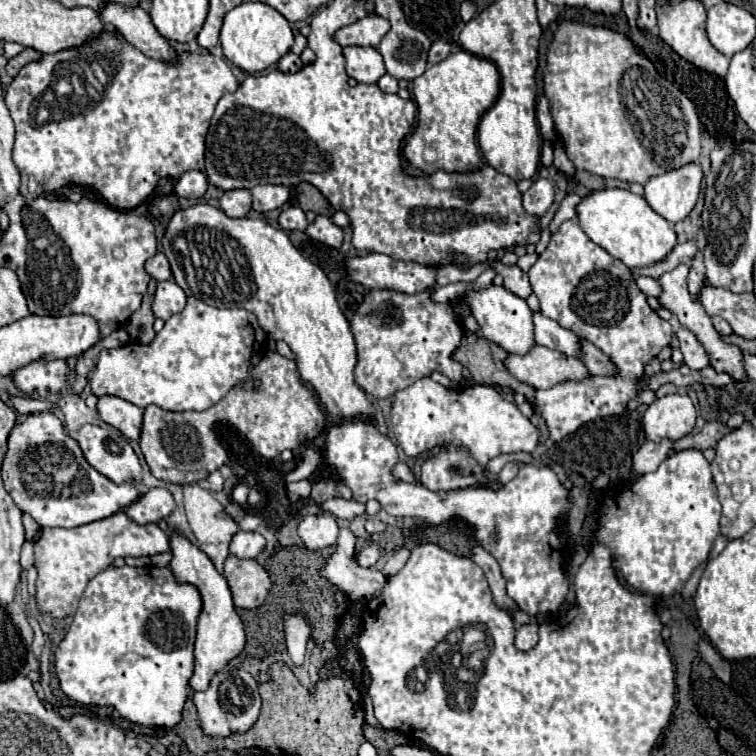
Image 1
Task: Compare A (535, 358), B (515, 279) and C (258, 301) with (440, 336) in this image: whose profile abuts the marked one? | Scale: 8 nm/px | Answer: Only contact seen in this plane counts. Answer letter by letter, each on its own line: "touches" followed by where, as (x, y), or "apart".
A: apart
B: apart
C: touches (356, 358)

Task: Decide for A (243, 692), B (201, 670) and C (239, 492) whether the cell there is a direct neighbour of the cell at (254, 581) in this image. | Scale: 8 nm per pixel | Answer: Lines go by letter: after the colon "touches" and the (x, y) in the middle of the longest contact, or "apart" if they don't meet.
A: apart
B: touches (230, 591)
C: apart

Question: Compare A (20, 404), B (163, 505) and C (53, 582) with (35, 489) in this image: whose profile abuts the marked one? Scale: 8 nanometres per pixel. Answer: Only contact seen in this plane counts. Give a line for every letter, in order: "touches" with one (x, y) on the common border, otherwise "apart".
A: touches (36, 413)
B: touches (134, 500)
C: touches (83, 523)

